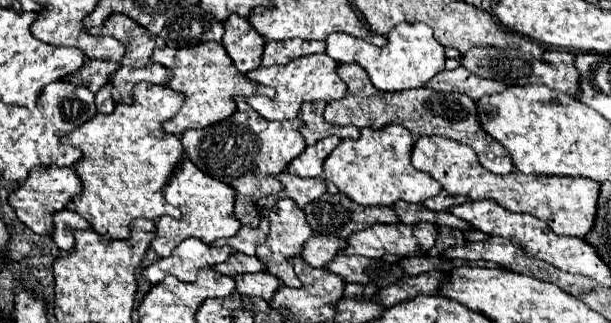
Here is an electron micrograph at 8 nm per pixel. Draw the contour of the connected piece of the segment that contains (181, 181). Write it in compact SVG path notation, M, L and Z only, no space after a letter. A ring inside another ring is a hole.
M187 157L179 163L179 171L175 171L175 177L171 175L171 183L167 183L167 187L163 187L163 197L165 197L165 201L169 201L171 205L181 209L181 219L177 221L177 219L165 215L165 217L159 217L159 221L155 223L157 231L155 231L155 239L151 241L151 249L159 257L171 255L171 251L187 237L195 237L195 239L211 245L217 239L227 239L227 237L235 235L241 227L241 223L233 215L235 191L229 185L199 171Z

